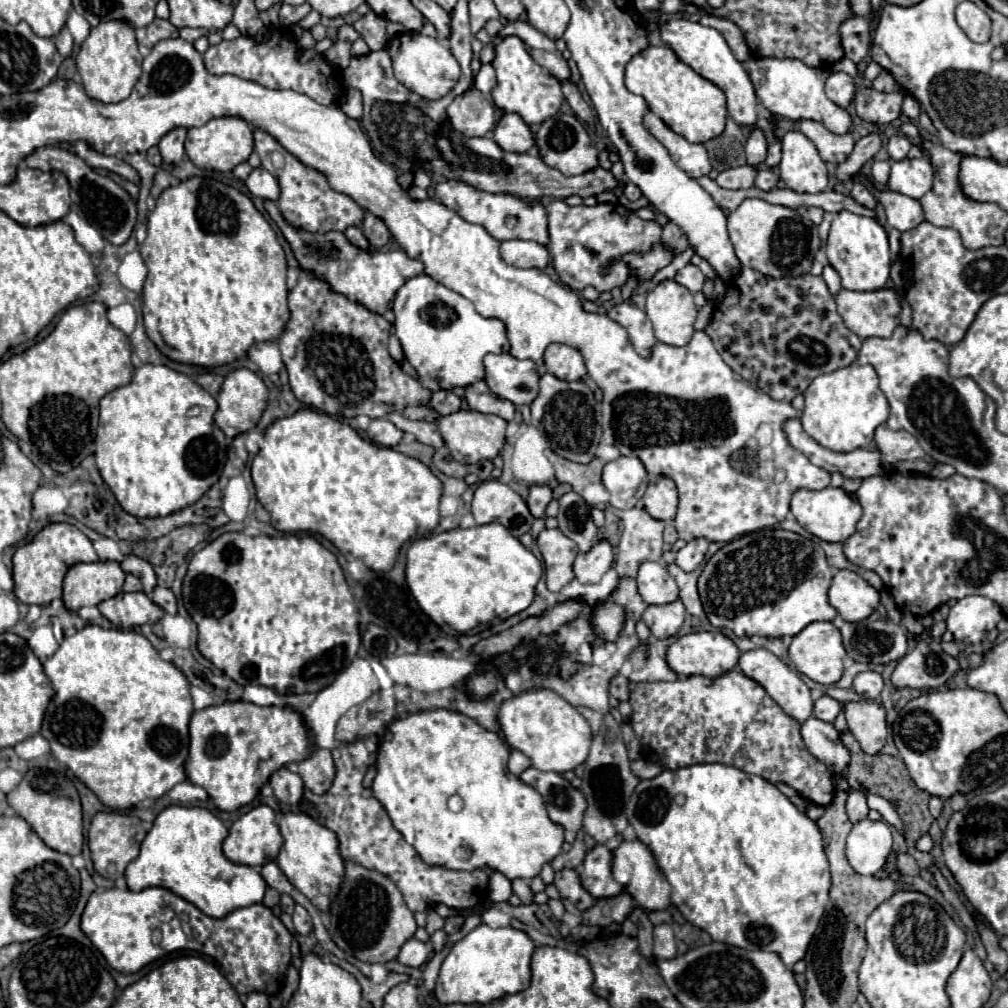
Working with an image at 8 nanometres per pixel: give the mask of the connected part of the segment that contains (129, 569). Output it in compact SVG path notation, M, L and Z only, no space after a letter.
M129 555L129 557L125 557L125 559L121 561L121 567L123 567L125 573L137 575L137 577L141 579L143 591L145 591L147 595L153 593L153 589L155 589L155 585L157 585L157 577L155 577L153 567L151 567L147 561L143 561L143 559L135 557L135 555Z

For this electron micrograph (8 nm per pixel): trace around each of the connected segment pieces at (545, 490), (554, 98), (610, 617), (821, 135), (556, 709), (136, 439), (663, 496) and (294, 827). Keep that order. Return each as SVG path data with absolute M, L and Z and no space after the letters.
M531 485L531 493L527 497L527 505L533 517L543 517L549 501L553 499L553 491L549 485Z
M507 37L497 45L495 51L497 55L493 59L493 67L497 71L497 85L491 93L493 103L507 113L521 115L527 125L543 123L545 119L555 115L563 103L561 83L545 67L533 61L525 43L519 37Z
M605 601L597 607L597 617L593 619L595 635L603 637L603 641L613 641L623 629L623 607L615 607L615 603Z
M807 119L801 121L801 133L815 143L821 157L827 163L843 163L843 159L847 159L847 155L853 151L853 145L855 145L853 133L835 135L827 131L821 123L807 121Z
M527 689L523 695L515 695L503 701L497 713L497 723L505 741L513 749L525 753L539 771L565 773L579 767L589 755L589 723L553 689Z
M141 365L133 379L101 399L99 427L95 431L95 461L103 481L109 485L119 505L135 517L165 517L195 503L213 483L217 483L227 461L223 431L213 425L215 399L191 377L165 365Z
M657 477L647 485L647 493L643 495L643 505L647 507L647 513L657 521L671 521L677 513L677 487L667 477Z
M283 813L279 821L283 847L277 855L277 865L285 877L295 885L317 909L327 911L339 883L343 879L343 859L339 855L339 841L333 831L315 823L305 813Z

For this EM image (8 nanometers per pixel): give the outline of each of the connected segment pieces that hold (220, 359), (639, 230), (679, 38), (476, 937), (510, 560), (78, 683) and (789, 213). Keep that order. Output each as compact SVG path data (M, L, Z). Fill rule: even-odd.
M189 177L181 181L179 185L167 187L159 197L155 209L149 213L147 221L147 239L139 245L139 253L143 255L143 261L149 269L147 281L143 287L143 319L145 319L145 331L147 337L157 345L157 349L167 355L173 361L179 363L189 363L189 365L201 365L201 367L217 367L225 363L233 363L239 357L247 353L247 347L259 341L267 339L279 339L279 335L285 329L285 323L289 319L289 307L287 307L287 285L285 285L285 275L287 275L287 261L285 261L285 251L281 243L277 241L275 231L271 225L265 221L265 217L255 209L253 201L243 195L239 189L229 187L217 179L211 177Z
M555 199L547 205L547 215L549 215L549 253L553 257L553 267L559 275L559 279L569 285L573 291L583 291L587 285L593 285L597 291L611 291L615 287L623 287L627 277L629 277L629 269L627 265L621 261L621 255L629 253L629 251L647 251L651 249L651 245L661 241L661 225L657 221L643 221L639 219L633 211L625 209L619 203L597 203L595 207L585 207L585 205L577 205L577 207L569 207L565 201ZM609 267L609 271L603 275L601 269Z
M677 19L677 21L669 21L669 23L661 25L661 39L677 53L677 57L683 63L687 63L693 71L697 71L701 77L715 83L725 93L727 113L737 125L747 125L747 127L757 125L757 119L759 119L757 105L759 105L759 101L757 101L753 83L749 79L749 73L735 59L727 41L723 39L723 35L719 31L715 31L711 27L703 27L701 23L691 23L687 19Z
M485 923L477 925L469 935L457 941L451 953L445 957L435 995L439 1003L479 1003L487 1005L503 995L519 993L531 983L531 957L535 953L535 943L523 931L513 931L513 927L489 927Z
M487 523L487 525L479 525L479 527L471 527L471 529L451 529L451 531L443 531L443 533L437 533L437 535L429 535L429 537L421 537L421 539L415 539L407 551L407 569L405 569L405 579L407 579L407 585L409 585L409 591L413 593L415 601L419 603L419 607L423 609L425 615L431 617L431 621L445 633L467 633L479 625L485 625L485 623L491 623L495 619L495 623L501 623L505 619L509 619L511 615L517 615L521 613L523 609L527 609L531 603L533 603L533 597L535 597L535 585L537 581L541 579L541 563L539 559L529 551L525 549L519 539L515 539L503 525L499 523Z
M85 625L75 635L63 639L63 643L55 651L55 655L51 655L43 663L43 669L45 669L45 675L53 683L55 697L51 699L51 703L45 711L43 727L41 727L39 733L49 741L53 757L57 757L63 765L67 765L77 775L77 779L81 783L85 783L99 797L101 803L105 803L111 809L129 809L129 807L133 807L133 805L137 805L145 799L159 799L169 789L173 789L177 783L185 781L183 763L187 759L187 749L189 749L187 725L189 725L189 719L191 719L191 713L193 713L193 703L191 703L191 695L189 695L189 681L173 663L163 661L159 657L159 653L153 649L153 645L141 633L121 631L121 629L103 629L99 625Z
M745 199L735 211L729 213L727 229L741 265L775 279L805 275L821 247L817 225L813 225L809 219L803 219L795 209L771 205L763 199Z

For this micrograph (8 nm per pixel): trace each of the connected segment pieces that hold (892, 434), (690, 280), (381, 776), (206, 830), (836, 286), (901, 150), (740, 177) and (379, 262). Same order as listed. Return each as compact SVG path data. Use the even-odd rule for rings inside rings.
M885 425L877 427L875 443L879 451L883 451L883 459L887 459L887 463L925 457L925 451L919 441L907 431L893 431Z
M689 263L689 265L685 265L683 269L677 271L675 281L677 281L679 285L687 287L691 293L697 293L697 291L701 291L701 287L703 287L703 283L705 283L705 275L699 271L699 267L695 267L695 265Z
M447 709L409 713L405 719L391 721L387 731L393 737L379 739L373 795L385 807L405 841L409 841L409 829L413 829L411 845L425 863L461 871L485 867L501 871L509 879L531 879L539 875L545 863L561 853L563 829L549 819L543 797L533 787L523 787L523 783L511 775L507 769L509 749L495 733L489 733L463 713Z
M169 805L155 817L151 831L141 843L139 857L127 865L127 887L131 891L165 887L215 919L233 909L261 903L267 891L265 879L259 869L237 865L223 855L221 843L225 837L227 827L207 809Z
M825 265L821 277L825 279L825 283L827 283L827 287L829 287L829 291L831 291L833 295L837 295L837 293L843 289L843 287L841 287L841 277L839 277L839 273L837 273L831 265Z
M893 135L893 137L889 137L887 153L889 153L891 159L895 159L895 161L905 159L909 149L911 149L911 143L909 143L909 139L905 135Z
M745 165L719 173L717 183L723 189L749 189L755 185L755 177L757 177L757 169Z
M265 201L265 209L271 215L271 219L279 225L279 229L281 229L283 237L287 239L287 243L291 245L293 255L301 269L309 271L313 277L327 283L331 291L345 295L349 301L361 303L369 311L385 313L389 303L397 295L397 291L405 285L405 281L423 273L423 265L415 259L409 259L407 253L401 249L395 249L395 251L379 251L379 249L369 251L367 249L367 251L363 251L363 249L351 245L347 239L335 241L337 231L309 233L299 227L291 227L283 219L279 207L273 201Z

